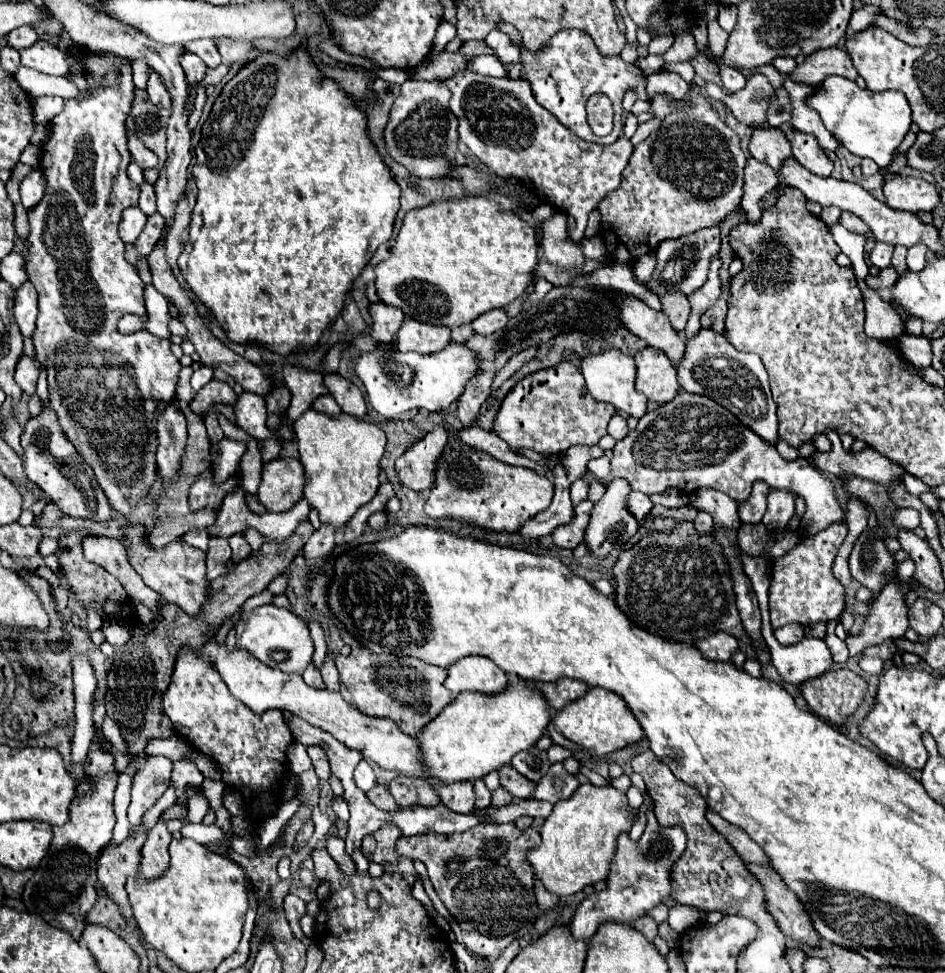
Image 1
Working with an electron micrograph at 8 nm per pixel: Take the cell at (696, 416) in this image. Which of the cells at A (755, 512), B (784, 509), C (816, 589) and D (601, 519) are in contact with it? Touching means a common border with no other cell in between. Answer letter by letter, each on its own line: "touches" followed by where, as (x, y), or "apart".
A: touches (751, 487)
B: touches (782, 488)
C: touches (823, 528)
D: touches (621, 479)

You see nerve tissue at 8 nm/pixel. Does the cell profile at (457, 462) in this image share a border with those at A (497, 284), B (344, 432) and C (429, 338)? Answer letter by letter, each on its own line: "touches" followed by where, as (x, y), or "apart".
A: apart
B: apart
C: apart

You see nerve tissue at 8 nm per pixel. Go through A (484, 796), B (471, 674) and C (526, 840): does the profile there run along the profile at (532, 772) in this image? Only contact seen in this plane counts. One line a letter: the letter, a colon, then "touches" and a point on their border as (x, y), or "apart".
A: apart
B: apart
C: apart

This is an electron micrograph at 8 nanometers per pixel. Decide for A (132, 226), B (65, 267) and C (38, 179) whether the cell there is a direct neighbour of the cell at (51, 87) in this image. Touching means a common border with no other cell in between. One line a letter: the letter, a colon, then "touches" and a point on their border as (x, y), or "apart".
A: apart
B: touches (72, 98)
C: apart

